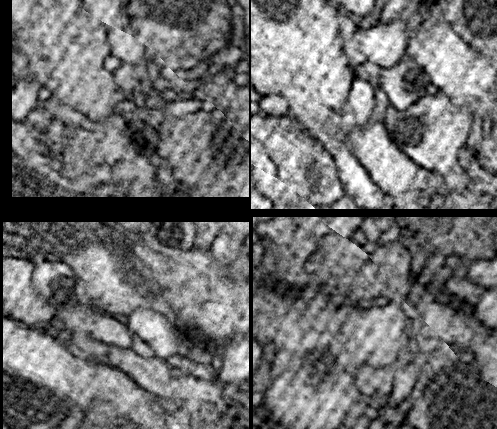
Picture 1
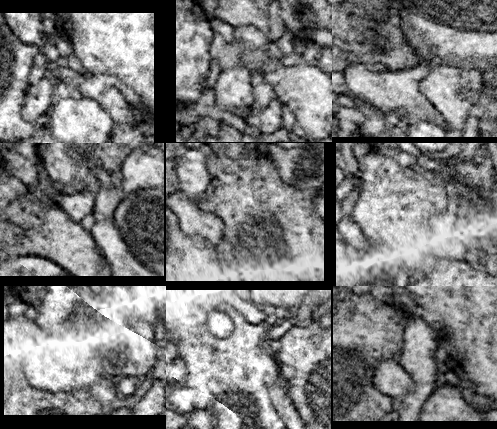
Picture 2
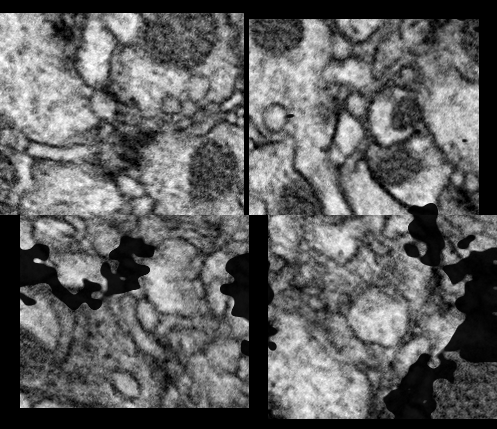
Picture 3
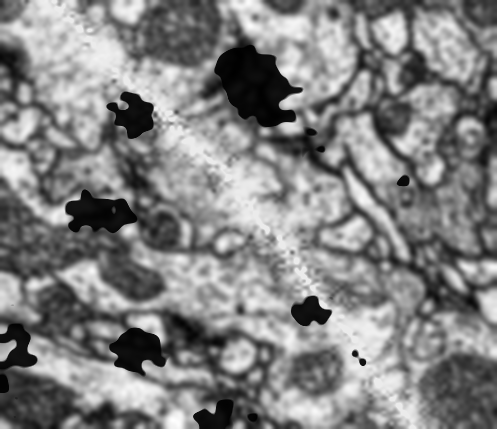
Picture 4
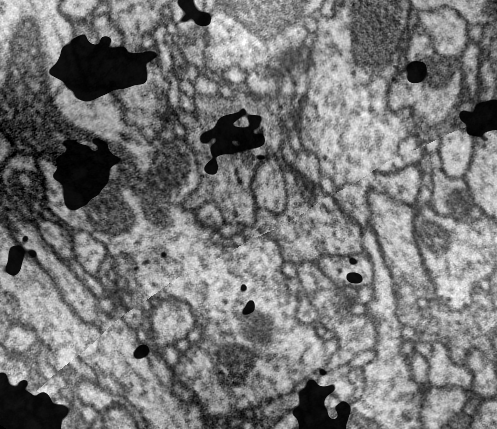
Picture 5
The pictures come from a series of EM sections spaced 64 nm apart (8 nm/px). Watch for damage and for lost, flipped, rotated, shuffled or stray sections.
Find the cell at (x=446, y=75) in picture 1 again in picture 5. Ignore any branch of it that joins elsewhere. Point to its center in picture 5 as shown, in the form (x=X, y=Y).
(x=494, y=177)

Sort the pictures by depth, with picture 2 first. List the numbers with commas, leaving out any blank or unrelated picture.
2, 3, 1, 4, 5

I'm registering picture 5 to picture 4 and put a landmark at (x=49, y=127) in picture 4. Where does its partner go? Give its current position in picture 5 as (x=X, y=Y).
(x=100, y=18)

